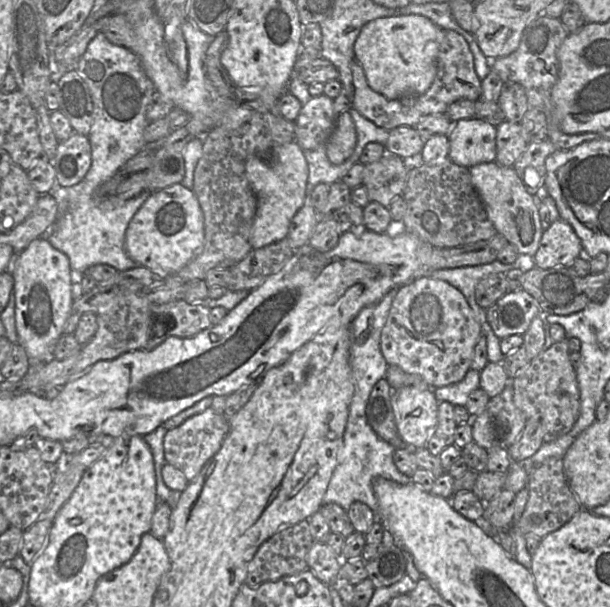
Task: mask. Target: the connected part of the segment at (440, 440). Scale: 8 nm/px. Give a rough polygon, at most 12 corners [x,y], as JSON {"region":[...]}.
{"region":[[439,402],[438,422],[426,443],[438,456],[454,443],[454,406]]}

